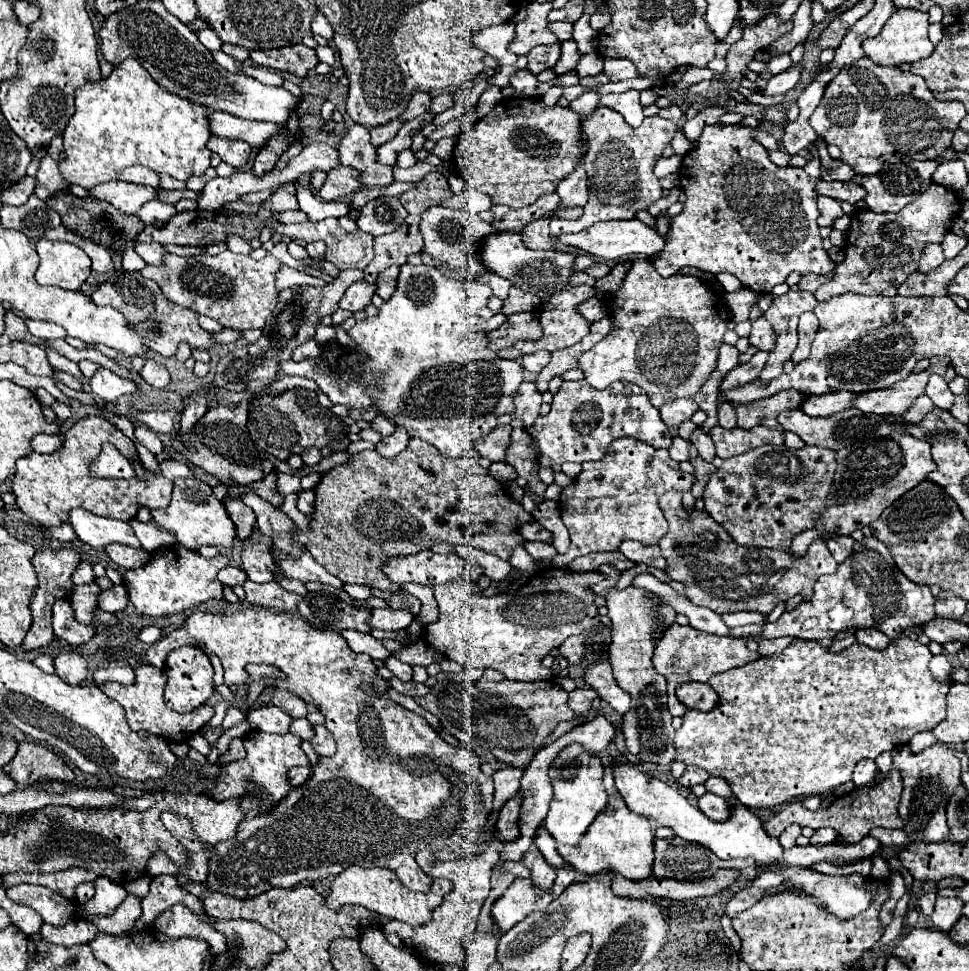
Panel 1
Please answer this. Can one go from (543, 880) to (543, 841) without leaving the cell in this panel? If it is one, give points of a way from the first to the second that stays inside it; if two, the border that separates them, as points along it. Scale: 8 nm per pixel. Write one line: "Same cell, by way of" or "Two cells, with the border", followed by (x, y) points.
Two cells, with the border (533, 844), (540, 850), (540, 853), (544, 856), (546, 863), (548, 863), (548, 865), (551, 865), (553, 867), (553, 870), (557, 870)

